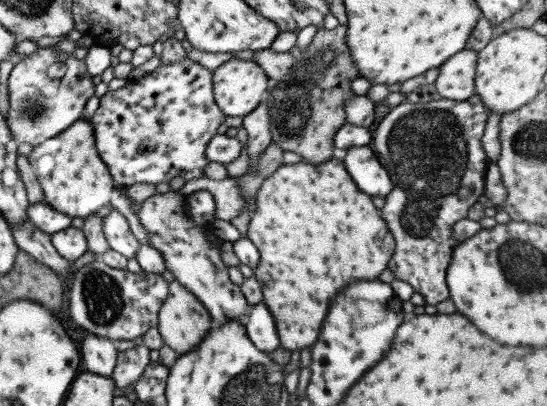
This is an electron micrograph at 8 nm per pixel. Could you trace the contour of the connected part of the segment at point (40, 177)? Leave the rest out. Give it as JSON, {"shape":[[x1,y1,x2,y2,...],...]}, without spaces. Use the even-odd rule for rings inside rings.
{"shape":[[76,120,63,132,33,146,28,158,29,166,44,196,42,202,57,212,71,218,85,218,101,206,109,204,111,190,115,184,97,154,93,127,87,120]]}

